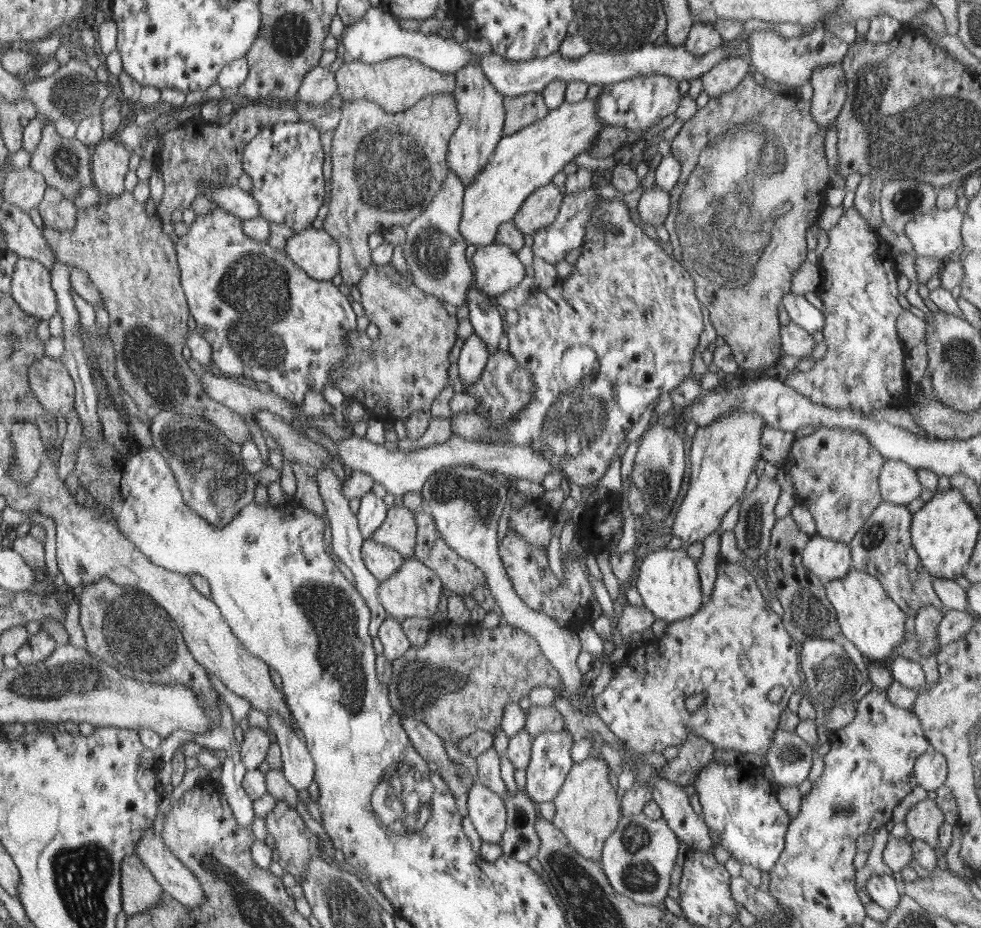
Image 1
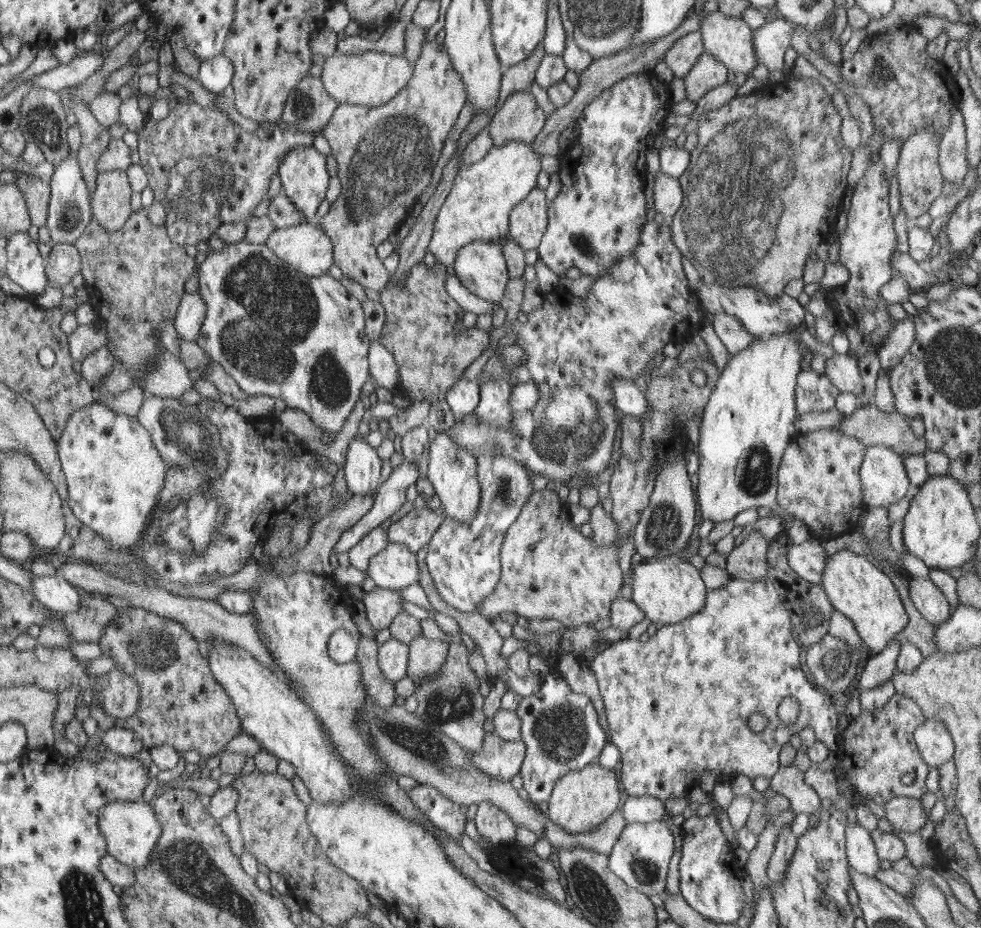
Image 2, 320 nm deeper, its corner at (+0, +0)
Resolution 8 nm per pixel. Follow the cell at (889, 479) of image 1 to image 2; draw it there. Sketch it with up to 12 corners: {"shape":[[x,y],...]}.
{"shape":[[867,447],[858,470],[868,507],[899,502],[910,485],[897,455]]}

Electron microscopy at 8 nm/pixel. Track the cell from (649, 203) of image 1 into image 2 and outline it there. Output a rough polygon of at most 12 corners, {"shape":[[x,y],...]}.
{"shape":[[657,172],[653,208],[669,219],[683,205],[677,179]]}

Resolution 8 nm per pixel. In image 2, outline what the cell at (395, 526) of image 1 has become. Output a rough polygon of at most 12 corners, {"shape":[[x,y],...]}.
{"shape":[[388,524],[373,528],[346,552],[351,566],[366,570],[389,543]]}

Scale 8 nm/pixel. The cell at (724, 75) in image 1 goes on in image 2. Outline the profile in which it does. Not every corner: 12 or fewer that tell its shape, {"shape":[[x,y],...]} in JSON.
{"shape":[[701,53],[682,78],[685,99],[696,102],[727,82],[730,72]]}

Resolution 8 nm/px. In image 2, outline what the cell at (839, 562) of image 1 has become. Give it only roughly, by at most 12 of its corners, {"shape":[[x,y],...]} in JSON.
{"shape":[[813,537],[787,549],[802,583],[820,584],[827,556]]}

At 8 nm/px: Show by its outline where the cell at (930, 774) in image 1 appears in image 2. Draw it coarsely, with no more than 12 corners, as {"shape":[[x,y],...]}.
{"shape":[[924,719],[912,737],[929,769],[953,756],[944,722]]}

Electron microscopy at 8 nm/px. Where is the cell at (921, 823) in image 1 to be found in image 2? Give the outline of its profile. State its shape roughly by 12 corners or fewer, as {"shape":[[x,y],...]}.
{"shape":[[900,797],[883,808],[894,828],[911,833],[926,820],[919,799]]}

